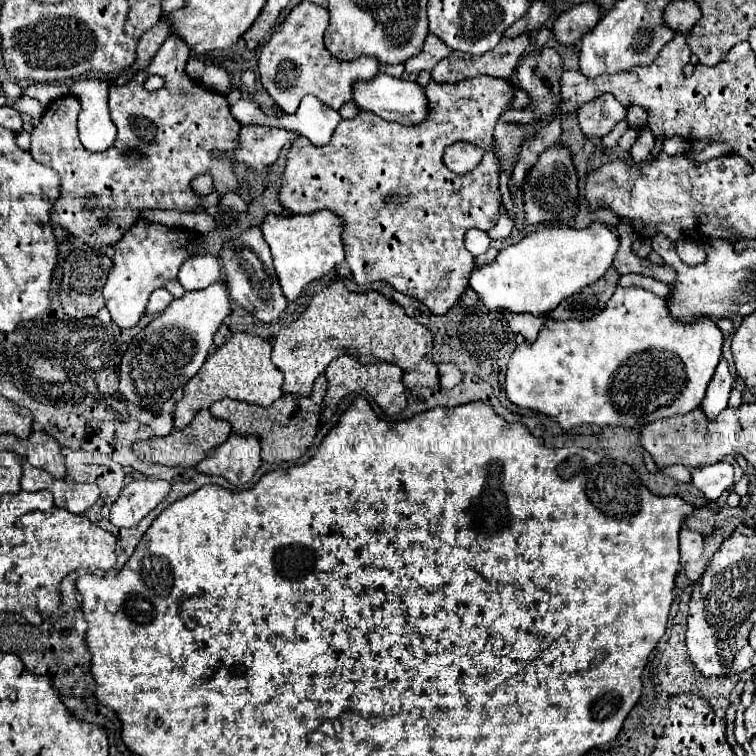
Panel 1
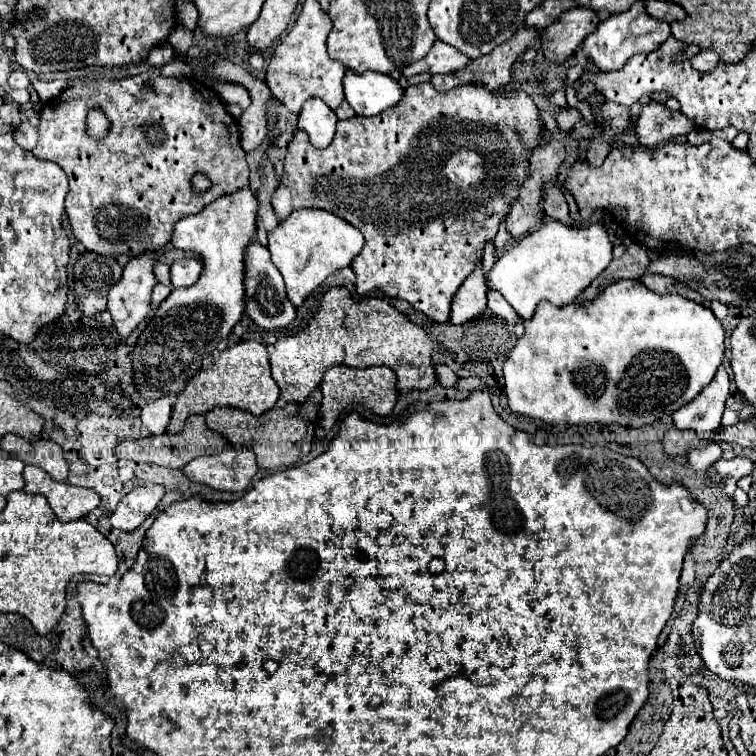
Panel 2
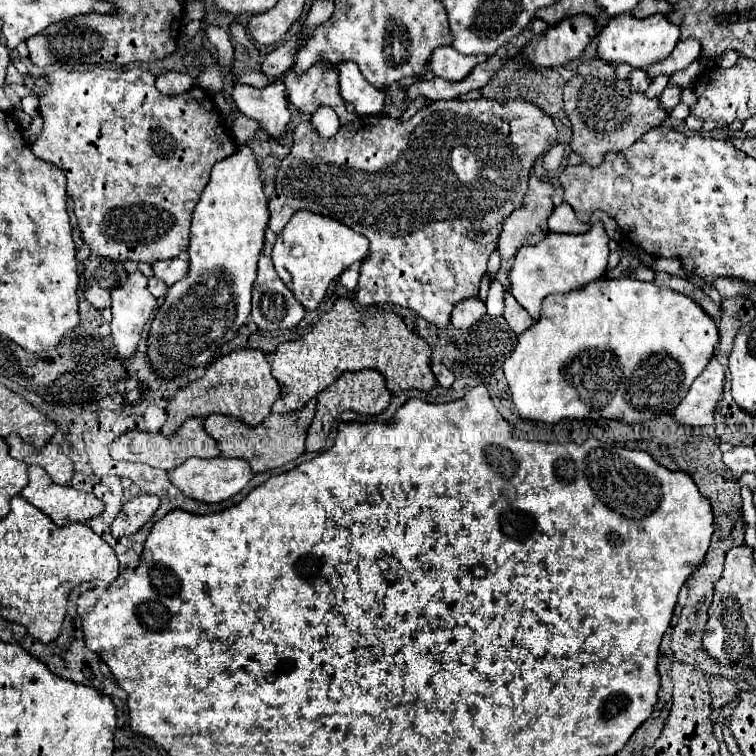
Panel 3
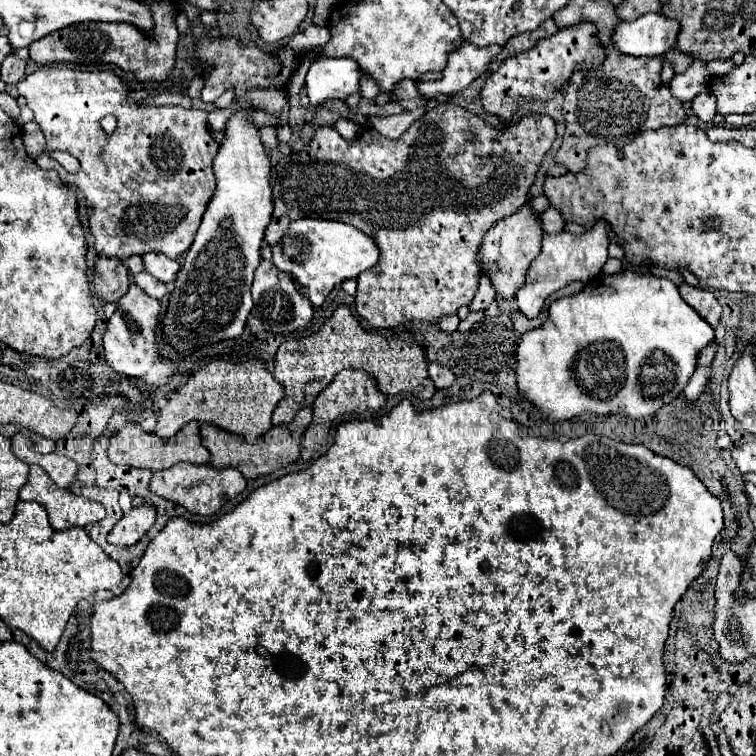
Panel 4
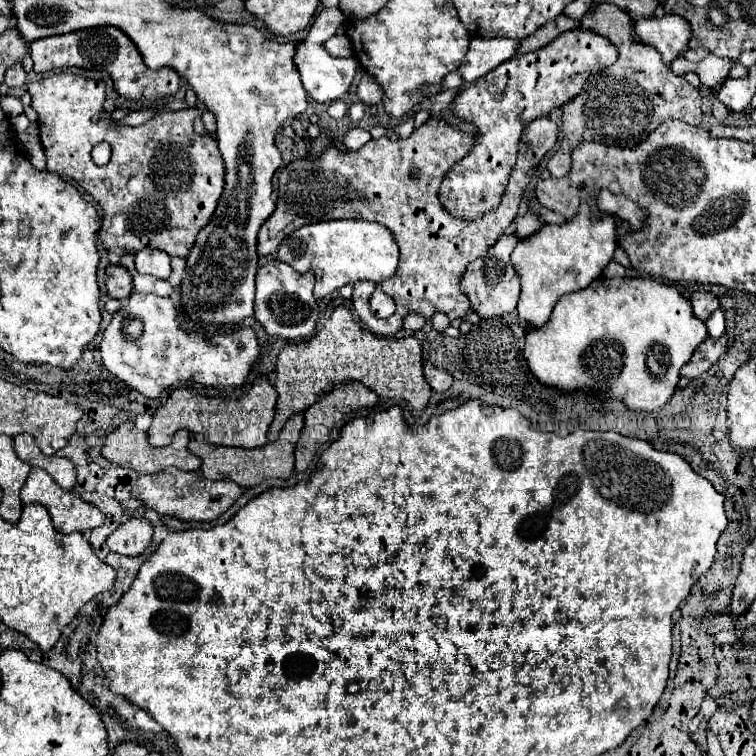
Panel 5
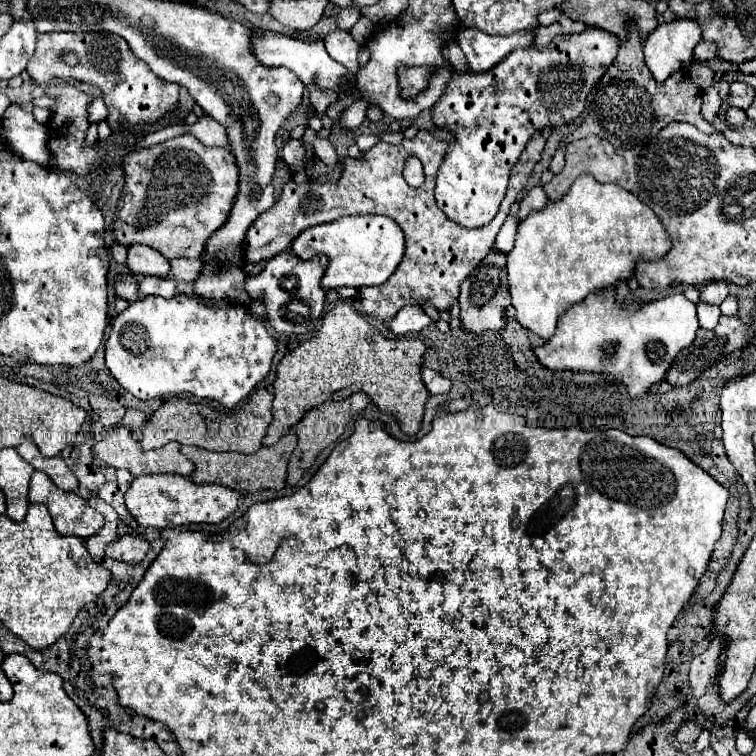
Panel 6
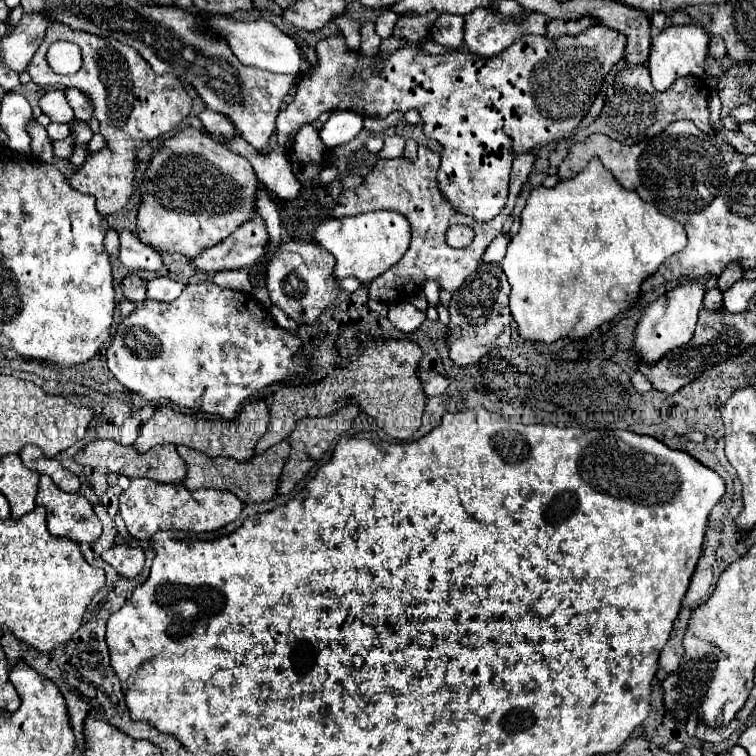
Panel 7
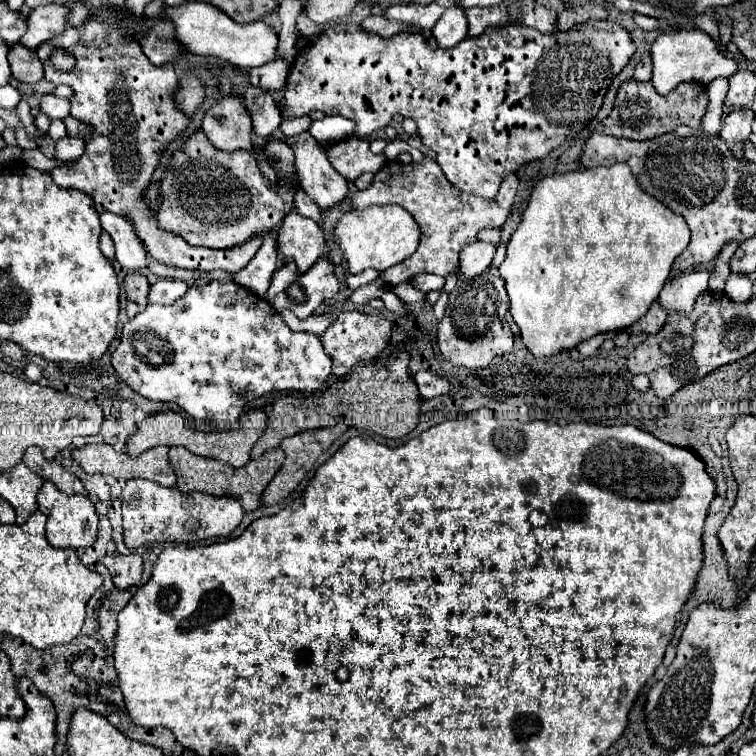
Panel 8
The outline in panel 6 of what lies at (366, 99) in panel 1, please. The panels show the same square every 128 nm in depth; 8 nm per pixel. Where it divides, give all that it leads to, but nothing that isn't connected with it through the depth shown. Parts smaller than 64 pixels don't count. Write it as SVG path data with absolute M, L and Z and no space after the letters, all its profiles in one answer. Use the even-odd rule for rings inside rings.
M254 28L252 30L252 54L256 56L256 60L266 66L266 68L290 68L304 84L310 84L312 80L316 80L316 84L320 88L332 88L332 90L340 90L346 84L354 84L354 76L336 60L332 60L324 48L324 42L300 42L296 38L290 38L286 34L274 32L274 30L262 30L262 28Z

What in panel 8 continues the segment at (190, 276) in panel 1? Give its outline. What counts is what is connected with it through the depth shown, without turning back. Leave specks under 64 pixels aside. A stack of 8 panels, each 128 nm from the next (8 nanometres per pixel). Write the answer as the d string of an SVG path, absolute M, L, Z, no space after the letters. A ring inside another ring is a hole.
M86 20L84 30L68 26L66 32L58 38L40 44L36 52L44 64L44 78L52 84L68 84L72 88L70 116L94 128L92 136L86 138L86 148L74 166L56 166L50 176L56 186L76 188L94 200L96 212L102 212L102 228L110 234L116 246L116 260L122 268L142 270L146 268L150 256L174 268L202 272L226 270L236 274L254 258L262 244L260 236L230 250L196 248L188 246L184 238L160 230L156 216L148 214L144 194L154 170L160 164L158 156L166 152L168 144L174 142L190 124L188 116L178 112L172 100L178 84L178 76L172 64L154 66L148 62L138 42L132 42L132 38L120 38L116 30L104 30L104 24L96 20ZM56 50L72 54L76 58L76 66L68 72L56 70L50 62L50 56Z

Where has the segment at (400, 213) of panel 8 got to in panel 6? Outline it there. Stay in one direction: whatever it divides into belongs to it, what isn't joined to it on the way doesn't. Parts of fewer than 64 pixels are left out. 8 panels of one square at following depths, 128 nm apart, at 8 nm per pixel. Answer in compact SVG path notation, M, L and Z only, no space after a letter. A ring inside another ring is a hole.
M344 216L304 230L292 242L292 252L298 258L312 258L314 254L326 254L330 258L328 270L322 278L322 286L326 290L342 286L378 286L392 276L404 256L404 232L388 216Z

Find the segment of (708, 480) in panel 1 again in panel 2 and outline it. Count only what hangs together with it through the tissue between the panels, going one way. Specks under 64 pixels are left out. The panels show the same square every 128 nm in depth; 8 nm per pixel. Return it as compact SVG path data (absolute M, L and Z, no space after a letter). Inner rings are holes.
M736 456L736 458L732 458L732 460L720 458L720 460L712 466L712 470L716 470L716 472L722 476L722 480L724 480L724 492L726 492L726 494L734 494L736 482L738 482L742 476L746 476L746 474L752 472L752 462L750 462L750 458L742 458L742 456Z

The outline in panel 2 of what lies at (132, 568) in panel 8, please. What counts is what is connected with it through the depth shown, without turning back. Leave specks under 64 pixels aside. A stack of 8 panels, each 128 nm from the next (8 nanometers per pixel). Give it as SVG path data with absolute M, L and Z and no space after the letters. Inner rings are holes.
M146 484L134 488L116 506L114 514L110 516L110 524L126 532L136 530L156 510L162 496L164 496L164 488L158 484Z

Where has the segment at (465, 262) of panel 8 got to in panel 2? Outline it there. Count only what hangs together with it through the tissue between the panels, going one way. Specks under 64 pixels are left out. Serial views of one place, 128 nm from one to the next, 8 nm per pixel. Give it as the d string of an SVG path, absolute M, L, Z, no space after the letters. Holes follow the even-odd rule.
M556 180L546 186L542 206L544 206L544 212L546 212L550 218L554 218L556 222L562 222L562 224L566 224L566 226L570 226L570 228L578 228L578 224L570 218L568 204L566 204L564 194L560 192L560 184L558 184Z

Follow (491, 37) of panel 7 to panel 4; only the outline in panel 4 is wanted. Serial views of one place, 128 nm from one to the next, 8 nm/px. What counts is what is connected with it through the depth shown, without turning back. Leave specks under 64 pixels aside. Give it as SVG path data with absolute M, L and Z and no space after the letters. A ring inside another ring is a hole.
M468 42L462 44L456 52L448 56L448 64L444 68L444 78L439 81L418 81L417 89L426 98L432 98L438 94L452 94L464 90L470 82L480 78L490 70L490 64L494 56L498 56L502 46L486 46L478 48Z

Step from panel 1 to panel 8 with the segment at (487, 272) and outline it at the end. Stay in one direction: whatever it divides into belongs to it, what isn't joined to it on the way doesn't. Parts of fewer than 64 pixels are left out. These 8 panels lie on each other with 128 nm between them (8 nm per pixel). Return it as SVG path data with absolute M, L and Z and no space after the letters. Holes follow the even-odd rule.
M614 164L614 166L598 166L598 168L586 168L586 170L576 170L576 172L566 172L566 174L554 174L554 176L546 176L542 180L538 180L538 184L532 190L528 208L522 214L522 220L516 228L516 232L512 234L510 242L508 242L508 252L506 252L506 260L500 266L500 276L506 282L506 292L510 298L510 314L514 318L514 322L520 328L522 334L522 342L524 346L540 358L548 358L554 356L562 350L570 350L576 348L580 342L596 336L596 334L604 334L604 332L614 332L614 330L622 330L626 326L630 326L632 322L636 322L638 318L642 318L648 310L648 306L658 298L670 270L672 270L672 262L676 260L676 256L688 246L690 242L690 228L684 222L684 218L680 214L674 214L672 210L668 210L662 202L658 202L656 198L652 198L650 194L646 194L644 190L640 190L640 184L636 182L636 176L632 174L628 164Z

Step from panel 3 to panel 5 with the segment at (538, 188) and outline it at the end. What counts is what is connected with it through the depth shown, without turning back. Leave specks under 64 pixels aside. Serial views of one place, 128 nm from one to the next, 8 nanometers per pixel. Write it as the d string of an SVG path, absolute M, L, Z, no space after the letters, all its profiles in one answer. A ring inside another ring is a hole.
M504 232L500 236L500 240L486 252L486 256L468 264L466 272L462 274L460 286L462 286L464 294L468 296L472 310L482 320L506 316L506 314L512 314L516 310L516 304L518 304L518 298L520 298L520 278L516 276L516 272L510 264L510 254L512 254L516 244L518 244L518 238L510 232Z

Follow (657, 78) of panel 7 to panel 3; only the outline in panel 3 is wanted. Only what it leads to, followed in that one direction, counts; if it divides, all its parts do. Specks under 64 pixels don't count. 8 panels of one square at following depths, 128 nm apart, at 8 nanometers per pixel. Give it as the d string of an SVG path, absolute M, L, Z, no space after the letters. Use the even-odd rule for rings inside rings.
M630 14L614 16L598 34L598 56L612 64L632 64L636 68L664 60L680 40L680 28L672 24L664 14L652 14L648 18L634 18Z

